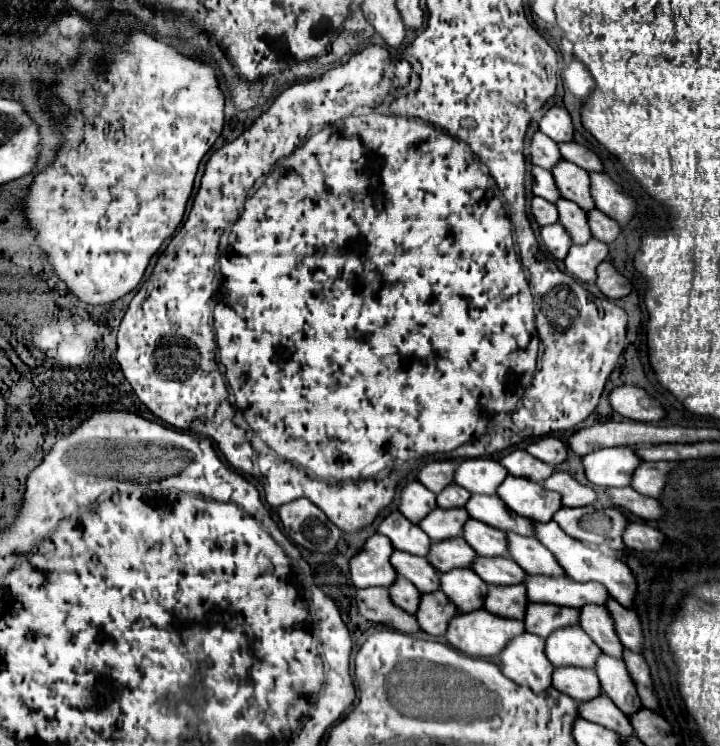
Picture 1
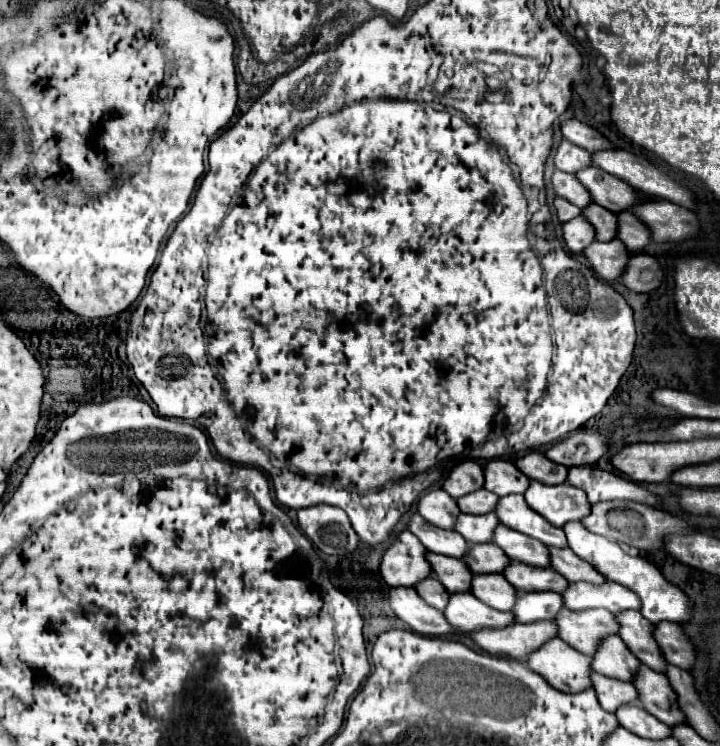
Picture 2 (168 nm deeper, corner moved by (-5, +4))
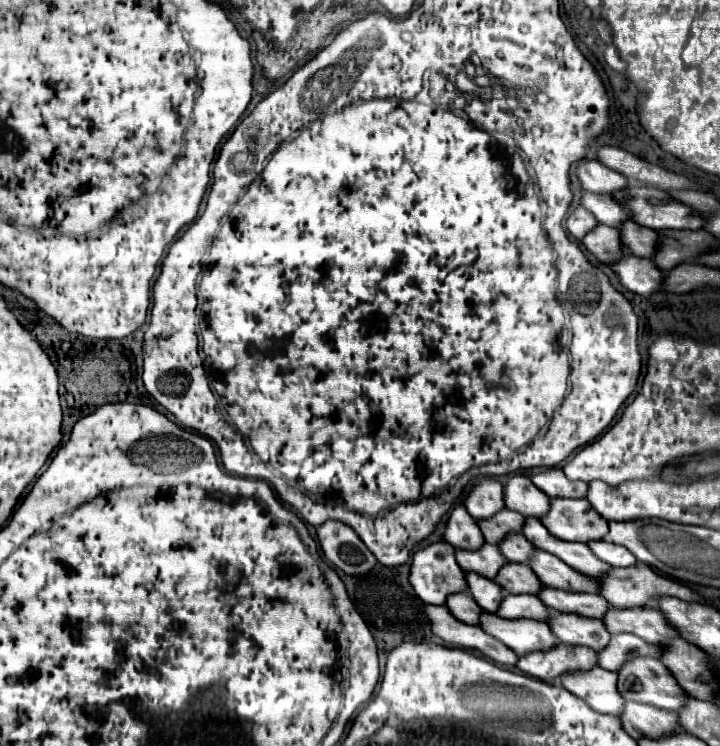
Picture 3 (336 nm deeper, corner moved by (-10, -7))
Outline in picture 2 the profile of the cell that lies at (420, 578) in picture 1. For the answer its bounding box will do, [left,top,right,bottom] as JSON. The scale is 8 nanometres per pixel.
[427,554,473,592]

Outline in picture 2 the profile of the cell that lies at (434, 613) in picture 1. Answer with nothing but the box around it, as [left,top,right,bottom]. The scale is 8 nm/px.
[443,592,515,632]

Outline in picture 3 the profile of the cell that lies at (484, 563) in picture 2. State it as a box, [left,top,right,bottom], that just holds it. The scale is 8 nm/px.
[494,563,542,595]

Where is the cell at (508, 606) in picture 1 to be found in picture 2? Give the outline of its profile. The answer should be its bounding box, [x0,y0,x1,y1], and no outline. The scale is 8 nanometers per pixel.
[513,592,565,622]

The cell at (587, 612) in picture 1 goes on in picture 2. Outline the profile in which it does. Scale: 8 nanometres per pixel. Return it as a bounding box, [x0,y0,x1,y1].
[617,612,667,672]

